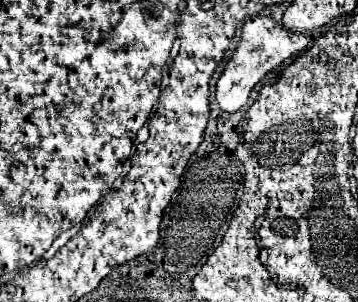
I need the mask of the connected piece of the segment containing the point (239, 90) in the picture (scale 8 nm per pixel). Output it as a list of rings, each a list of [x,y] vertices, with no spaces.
[[[255,16],[249,18],[243,26],[243,36],[241,42],[237,46],[237,50],[233,52],[231,60],[227,62],[221,78],[217,80],[217,88],[215,88],[215,100],[219,104],[219,108],[223,112],[237,112],[247,100],[249,94],[253,90],[253,86],[273,68],[277,68],[283,60],[287,60],[289,56],[305,50],[309,44],[309,38],[301,32],[293,32],[283,28],[279,22],[275,22],[273,18],[267,16]]]

